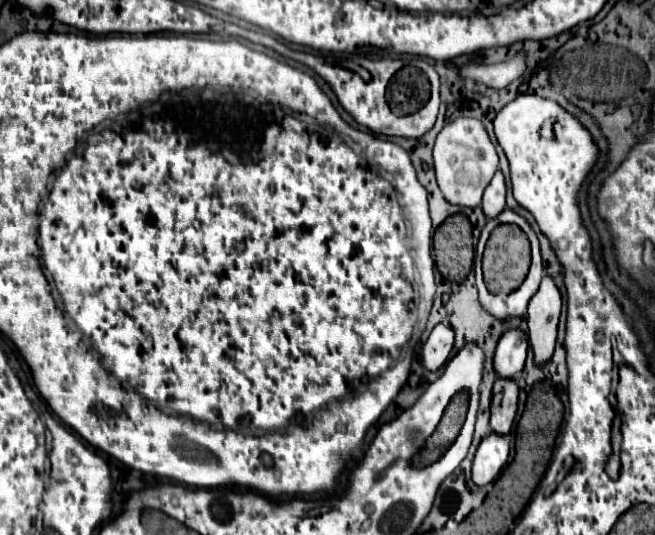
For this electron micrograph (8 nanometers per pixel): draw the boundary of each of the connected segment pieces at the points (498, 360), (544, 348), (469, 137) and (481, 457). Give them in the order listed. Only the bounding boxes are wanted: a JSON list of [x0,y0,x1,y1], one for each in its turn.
[[494,329,528,379],[528,277,562,367],[434,117,498,209],[472,433,510,487]]

